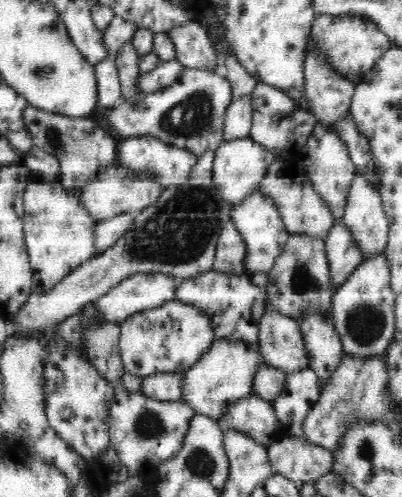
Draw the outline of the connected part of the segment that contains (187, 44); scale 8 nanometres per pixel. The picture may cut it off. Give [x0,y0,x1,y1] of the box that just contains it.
[166,22,219,71]

